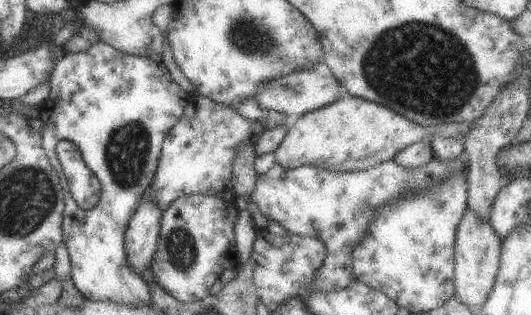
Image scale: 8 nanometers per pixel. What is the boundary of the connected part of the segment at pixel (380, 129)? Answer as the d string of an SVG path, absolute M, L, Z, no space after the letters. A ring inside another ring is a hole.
M346 94L329 105L300 115L287 128L272 154L274 163L286 168L307 164L332 172L360 172L391 160L398 151L419 140L431 141L442 137L463 141L469 126L465 122L424 126L408 120L383 104Z

